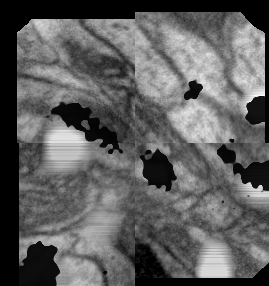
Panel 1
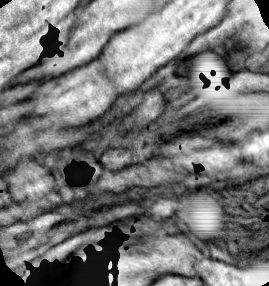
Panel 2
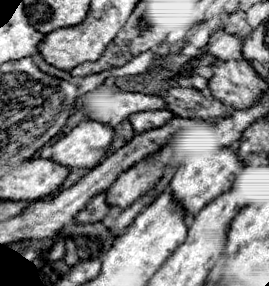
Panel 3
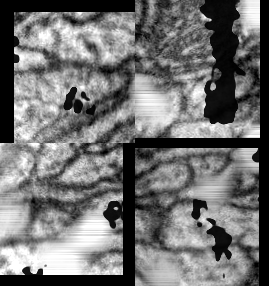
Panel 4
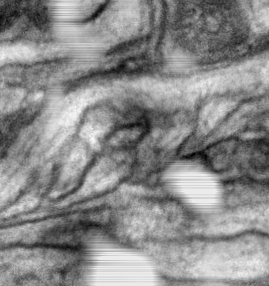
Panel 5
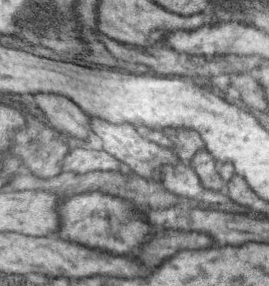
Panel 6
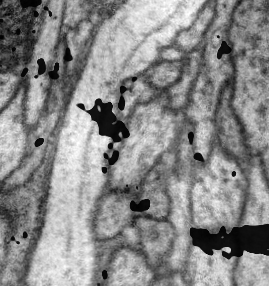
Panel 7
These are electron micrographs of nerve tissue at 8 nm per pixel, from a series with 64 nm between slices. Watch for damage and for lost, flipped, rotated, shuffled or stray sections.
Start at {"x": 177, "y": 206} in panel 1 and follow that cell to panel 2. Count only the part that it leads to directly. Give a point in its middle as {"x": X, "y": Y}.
{"x": 65, "y": 191}

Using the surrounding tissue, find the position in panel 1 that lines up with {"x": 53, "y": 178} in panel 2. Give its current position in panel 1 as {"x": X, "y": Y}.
{"x": 207, "y": 193}

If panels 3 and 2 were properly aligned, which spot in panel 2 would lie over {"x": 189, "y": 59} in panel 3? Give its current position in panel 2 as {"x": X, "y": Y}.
{"x": 59, "y": 210}

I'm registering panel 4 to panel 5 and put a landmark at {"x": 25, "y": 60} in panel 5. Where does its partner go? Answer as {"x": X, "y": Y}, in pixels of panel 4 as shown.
{"x": 36, "y": 68}

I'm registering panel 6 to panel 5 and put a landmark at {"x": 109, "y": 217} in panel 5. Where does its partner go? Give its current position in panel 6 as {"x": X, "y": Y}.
{"x": 166, "y": 220}

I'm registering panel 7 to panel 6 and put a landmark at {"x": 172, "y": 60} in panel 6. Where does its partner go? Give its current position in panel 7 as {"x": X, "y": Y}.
{"x": 51, "y": 108}

